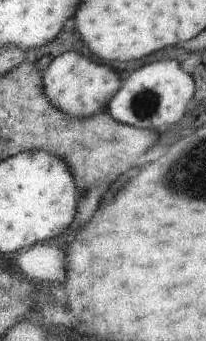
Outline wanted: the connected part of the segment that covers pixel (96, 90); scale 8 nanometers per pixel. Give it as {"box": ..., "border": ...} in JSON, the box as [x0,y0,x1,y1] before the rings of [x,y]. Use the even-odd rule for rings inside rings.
{"box":[42,52,122,119],"border":[[[65,52],[57,56],[47,66],[42,78],[50,103],[75,119],[91,117],[97,112],[107,111],[108,103],[122,86],[122,80],[115,70],[102,61],[92,61],[77,52]]]}

